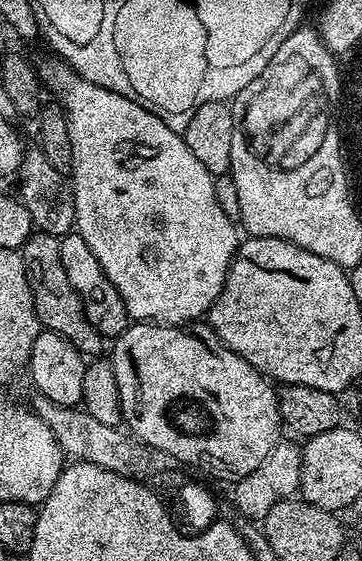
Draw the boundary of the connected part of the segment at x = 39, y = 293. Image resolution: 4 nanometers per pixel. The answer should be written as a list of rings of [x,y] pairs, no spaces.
[[[37,230],[20,247],[19,253],[22,257],[22,265],[26,269],[26,281],[30,285],[30,293],[34,301],[34,313],[38,317],[41,328],[45,331],[53,331],[62,337],[66,337],[66,341],[70,341],[70,345],[77,347],[80,350],[80,354],[85,357],[99,356],[103,352],[100,350],[103,349],[104,343],[106,347],[106,339],[105,336],[98,334],[94,327],[90,325],[90,321],[86,321],[84,306],[74,289],[74,285],[70,285],[70,277],[66,277],[66,269],[62,269],[60,239]]]

